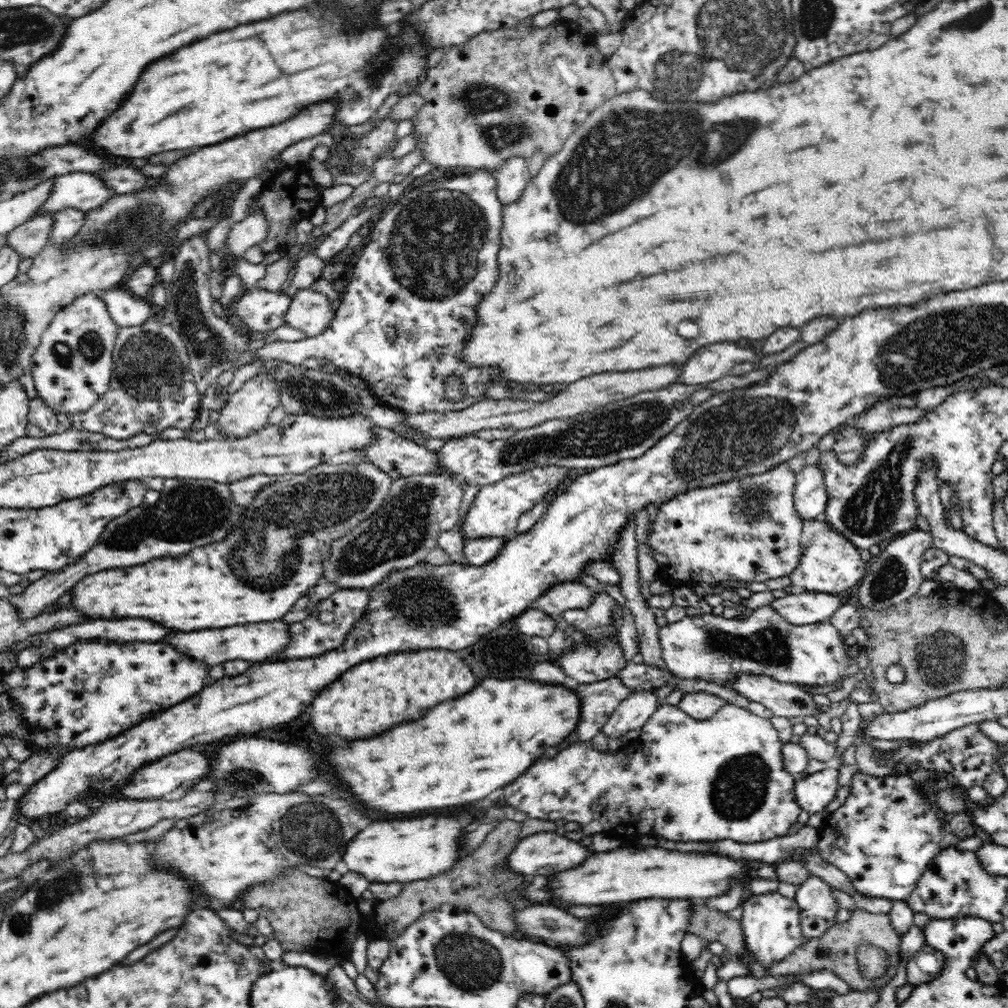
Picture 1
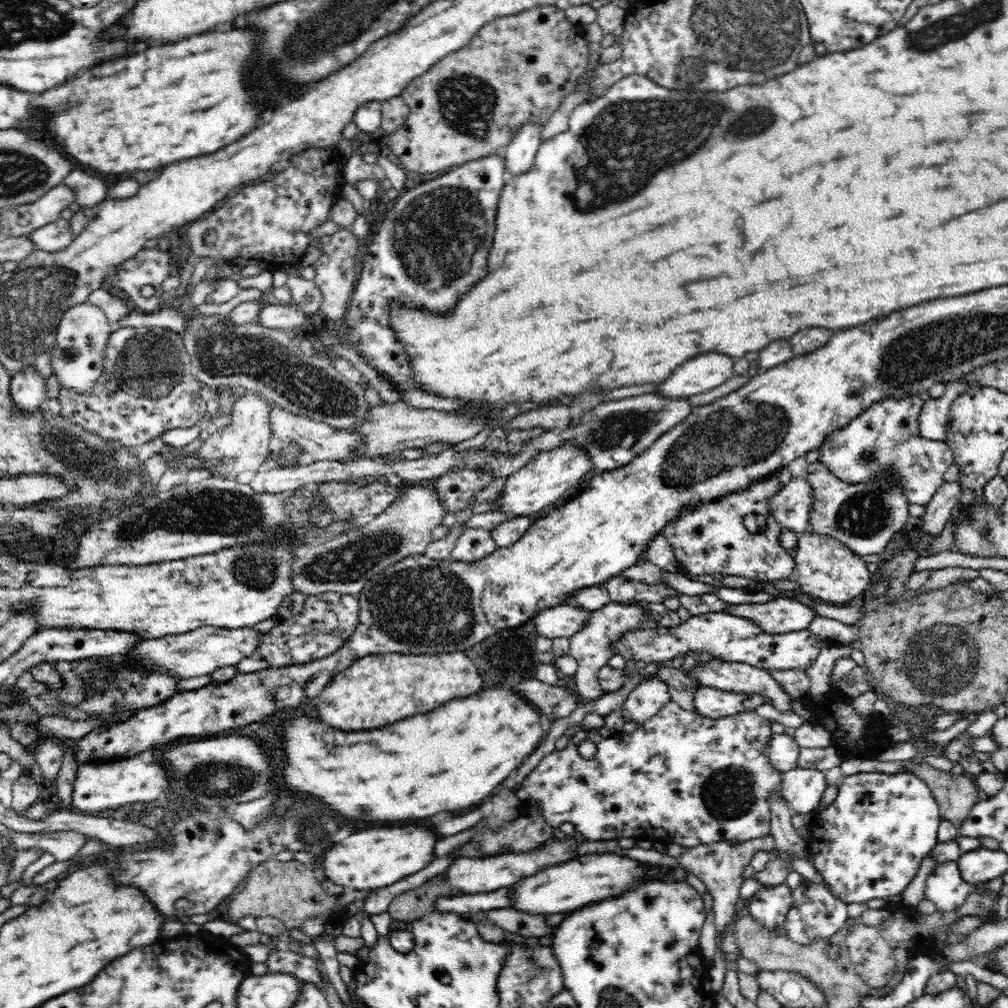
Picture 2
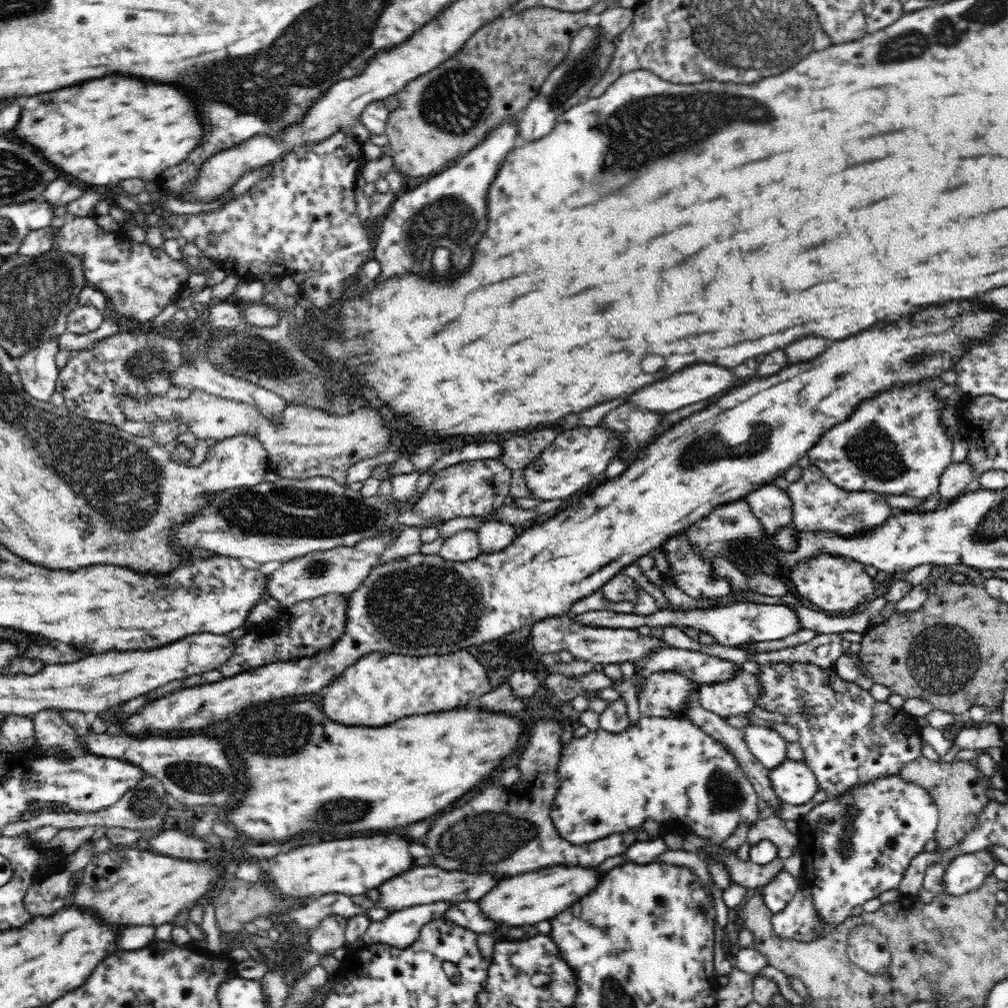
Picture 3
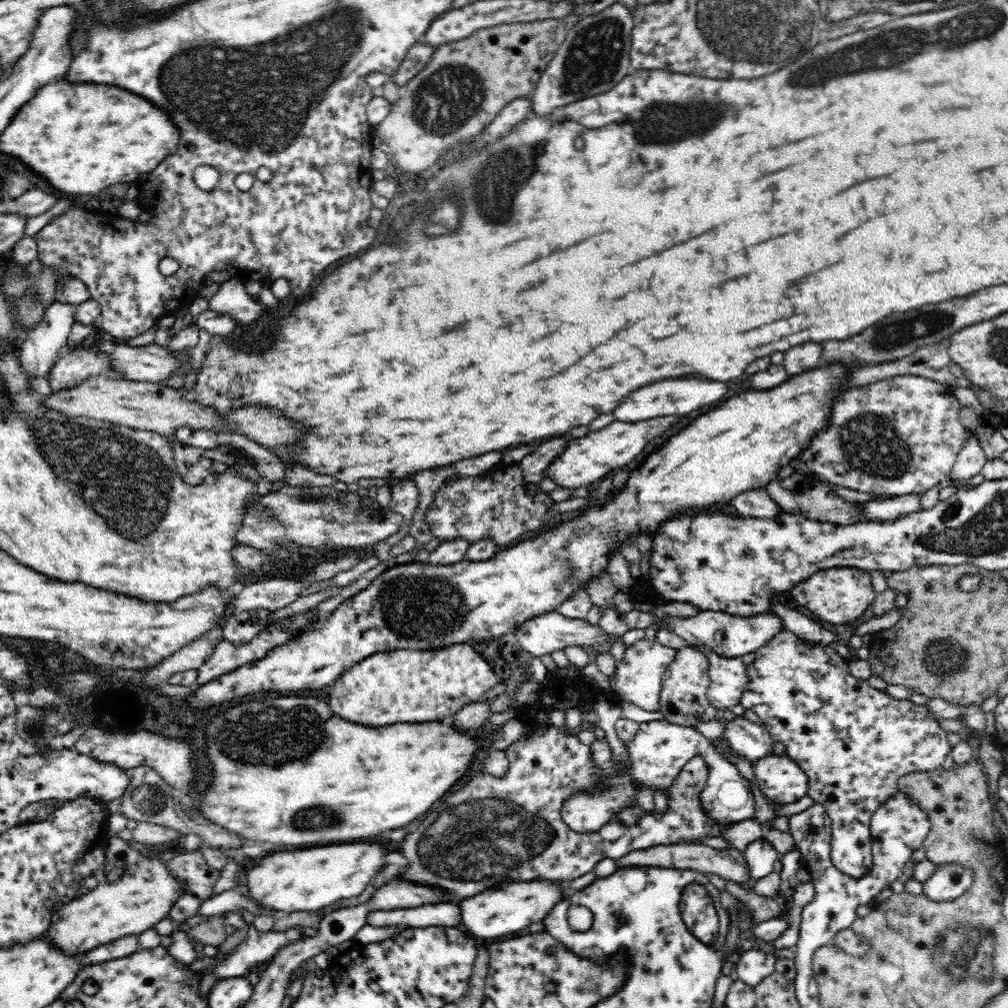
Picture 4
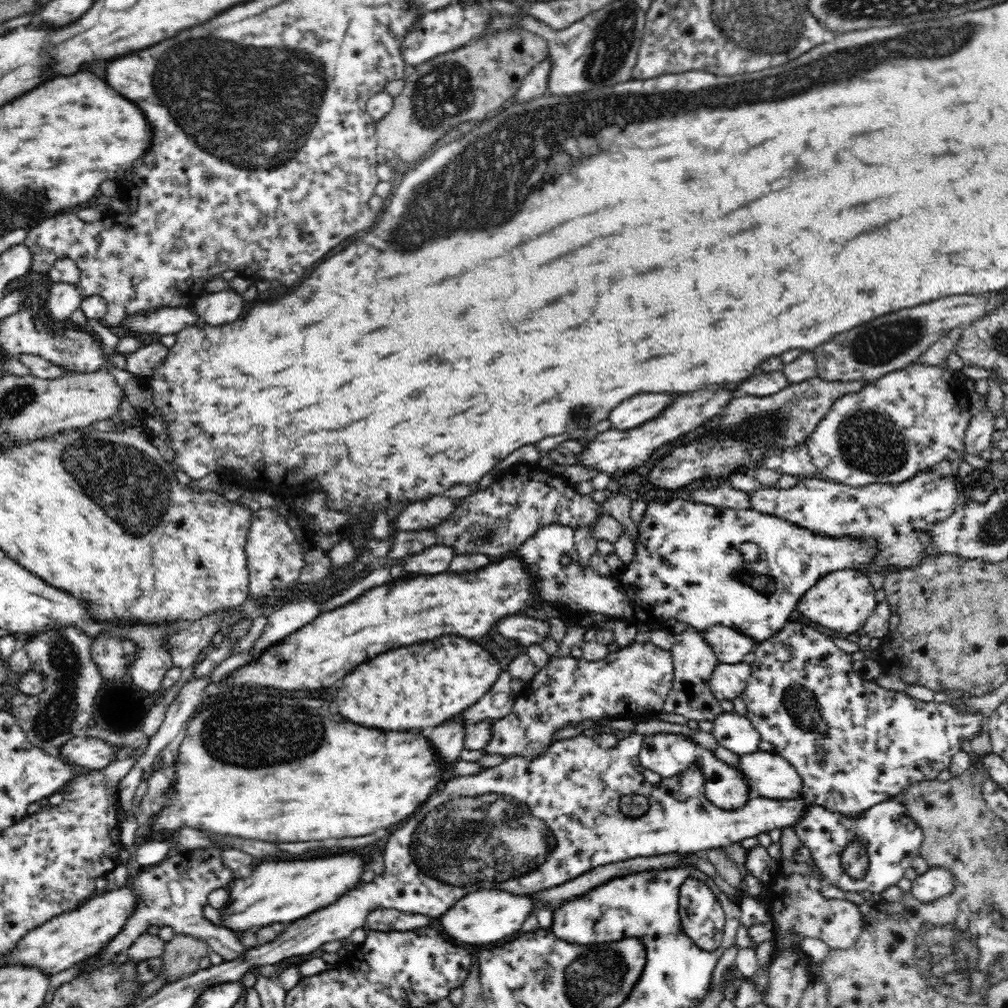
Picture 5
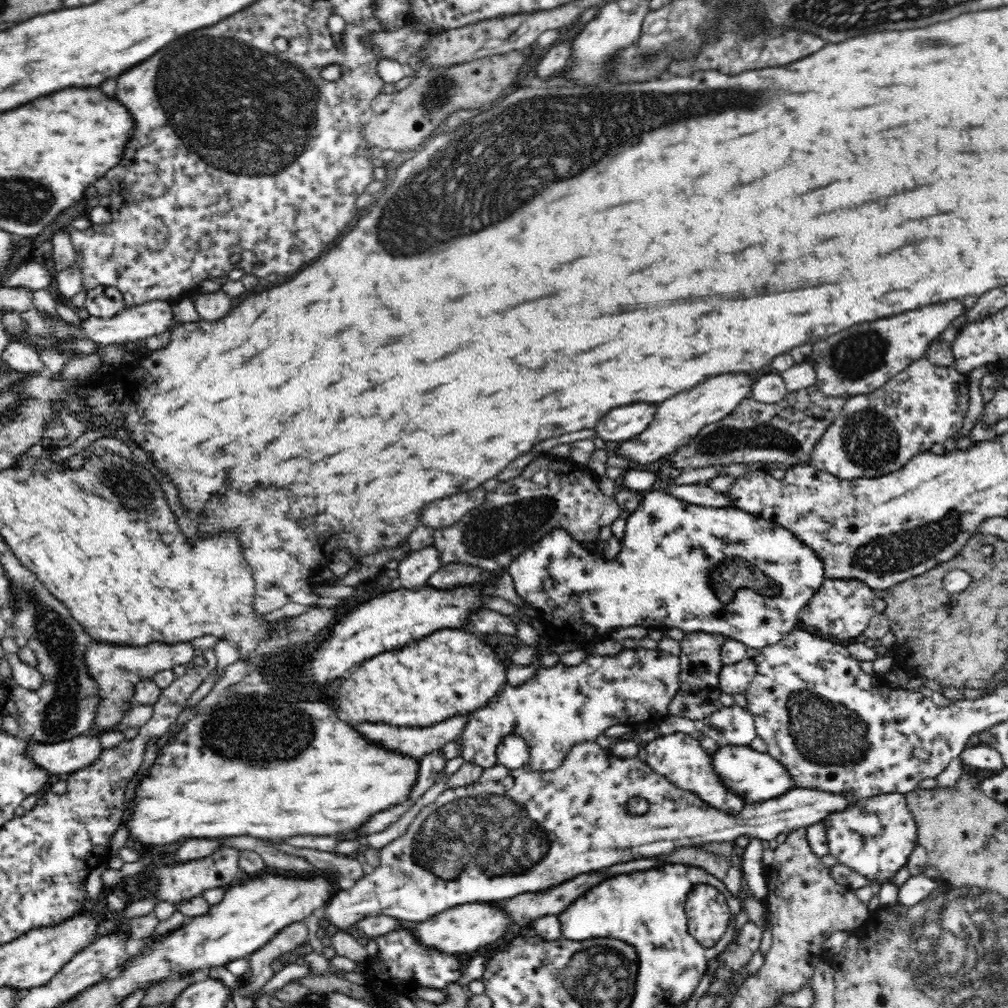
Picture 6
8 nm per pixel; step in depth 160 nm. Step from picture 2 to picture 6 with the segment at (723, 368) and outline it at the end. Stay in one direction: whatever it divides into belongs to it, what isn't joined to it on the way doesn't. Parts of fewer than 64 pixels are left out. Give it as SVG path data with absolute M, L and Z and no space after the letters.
M636 402L632 406L620 406L608 412L604 420L595 426L597 437L602 441L622 442L634 439L644 432L653 421L656 406L646 402Z

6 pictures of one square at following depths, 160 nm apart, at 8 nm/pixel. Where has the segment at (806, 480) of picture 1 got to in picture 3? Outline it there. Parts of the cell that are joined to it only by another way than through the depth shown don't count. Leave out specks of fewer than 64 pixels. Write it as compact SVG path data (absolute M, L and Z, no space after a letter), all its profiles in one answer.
M771 484L748 493L744 500L769 536L782 526L793 525L794 509L787 490Z

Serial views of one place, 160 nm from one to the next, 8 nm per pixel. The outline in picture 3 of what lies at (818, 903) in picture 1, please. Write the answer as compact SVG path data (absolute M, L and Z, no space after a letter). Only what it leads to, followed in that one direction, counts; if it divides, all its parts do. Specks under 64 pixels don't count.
M807 885L800 886L786 908L772 916L776 935L804 943L822 938L822 930L828 924L818 915L813 893Z

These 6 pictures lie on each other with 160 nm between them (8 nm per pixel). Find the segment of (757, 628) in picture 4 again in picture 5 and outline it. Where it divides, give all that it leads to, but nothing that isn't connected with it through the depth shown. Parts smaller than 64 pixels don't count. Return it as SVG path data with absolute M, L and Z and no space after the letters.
M714 624L704 630L698 630L704 641L716 653L716 657L724 664L738 664L744 656L751 652L757 644L753 636L734 630L723 624Z

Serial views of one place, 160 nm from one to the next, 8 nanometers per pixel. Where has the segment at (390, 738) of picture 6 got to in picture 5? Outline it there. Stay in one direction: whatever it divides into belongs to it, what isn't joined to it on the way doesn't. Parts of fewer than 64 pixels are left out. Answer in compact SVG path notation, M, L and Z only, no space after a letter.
M502 672L498 680L486 691L482 698L470 708L462 711L462 719L468 725L484 720L496 721L512 712L514 701L519 695L512 690L512 677Z

